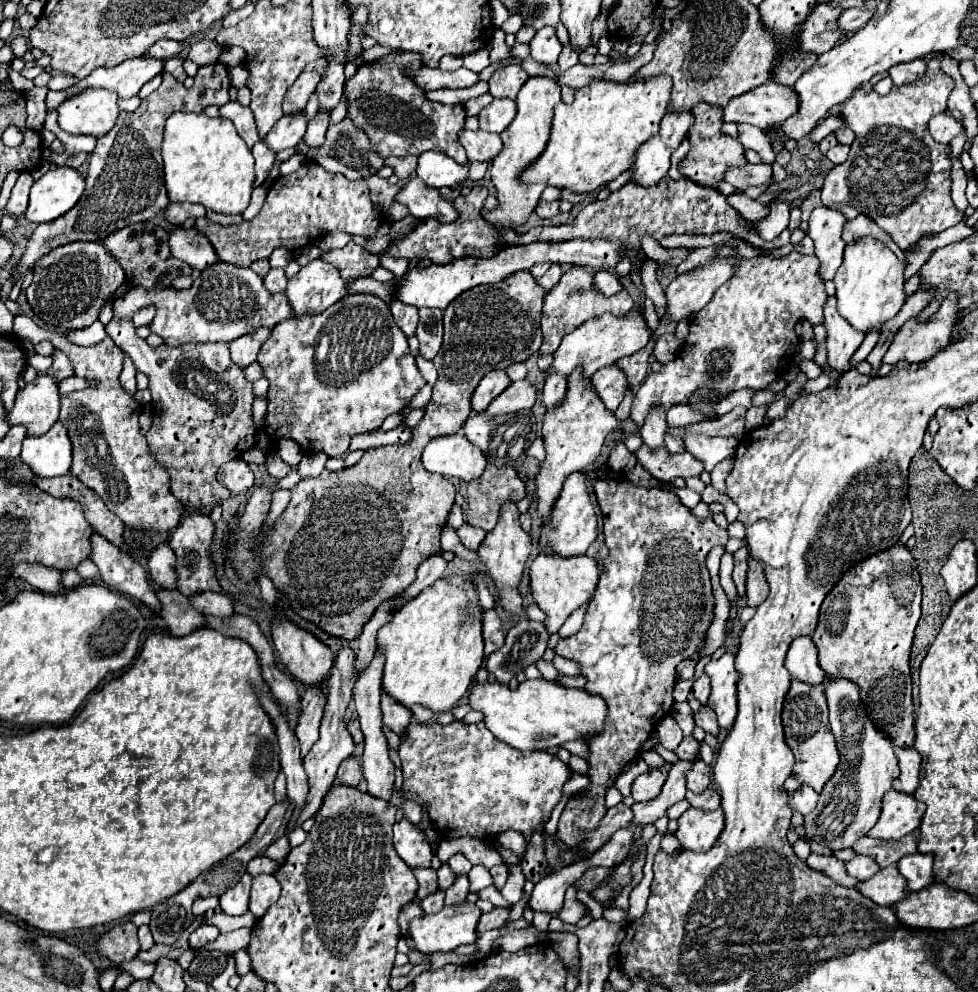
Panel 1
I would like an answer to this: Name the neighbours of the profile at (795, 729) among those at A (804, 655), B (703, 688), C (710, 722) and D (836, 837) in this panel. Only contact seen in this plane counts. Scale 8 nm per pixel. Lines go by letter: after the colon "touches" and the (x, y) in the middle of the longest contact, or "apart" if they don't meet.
A: touches (807, 682)
B: apart
C: apart
D: touches (834, 739)

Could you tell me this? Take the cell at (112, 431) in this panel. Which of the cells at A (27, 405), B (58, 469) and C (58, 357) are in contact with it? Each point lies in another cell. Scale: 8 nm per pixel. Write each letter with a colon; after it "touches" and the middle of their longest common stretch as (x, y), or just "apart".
A: touches (60, 406)
B: touches (70, 441)
C: touches (67, 356)

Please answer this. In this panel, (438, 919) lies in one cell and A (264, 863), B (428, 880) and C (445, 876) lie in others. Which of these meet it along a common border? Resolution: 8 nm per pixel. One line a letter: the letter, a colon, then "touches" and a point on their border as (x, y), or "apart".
A: apart
B: apart
C: apart

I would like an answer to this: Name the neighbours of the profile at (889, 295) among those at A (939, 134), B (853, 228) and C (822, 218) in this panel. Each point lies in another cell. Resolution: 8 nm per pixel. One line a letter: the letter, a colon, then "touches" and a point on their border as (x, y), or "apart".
A: apart
B: touches (882, 245)
C: touches (841, 263)

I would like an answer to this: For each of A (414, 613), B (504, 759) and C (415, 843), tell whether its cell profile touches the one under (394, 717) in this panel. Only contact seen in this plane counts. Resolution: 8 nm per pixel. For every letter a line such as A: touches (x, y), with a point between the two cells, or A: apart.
A: touches (396, 701)
B: touches (407, 728)
C: apart

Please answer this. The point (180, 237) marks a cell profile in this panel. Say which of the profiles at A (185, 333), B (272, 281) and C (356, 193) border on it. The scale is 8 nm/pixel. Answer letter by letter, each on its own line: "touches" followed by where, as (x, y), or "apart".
A: touches (210, 266)
B: apart
C: touches (209, 241)

